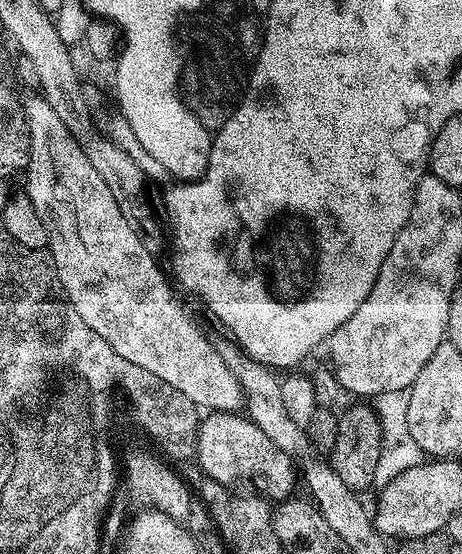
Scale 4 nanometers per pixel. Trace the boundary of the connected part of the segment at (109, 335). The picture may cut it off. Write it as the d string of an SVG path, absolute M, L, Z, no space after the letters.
M33 92L23 99L24 119L30 136L30 156L28 157L28 186L26 193L34 204L34 212L42 216L48 233L47 249L51 251L56 265L57 279L64 285L64 296L69 304L118 352L118 356L146 368L158 380L166 380L170 388L178 388L182 396L191 400L197 408L208 412L236 412L245 405L246 397L243 387L234 372L222 360L219 349L196 327L196 322L184 311L182 303L176 299L177 291L169 277L160 271L156 258L144 247L137 227L128 221L128 217L118 208L114 192L106 188L106 180L98 176L94 164L90 164L88 151L75 138L73 127L67 126L46 104L44 95Z

